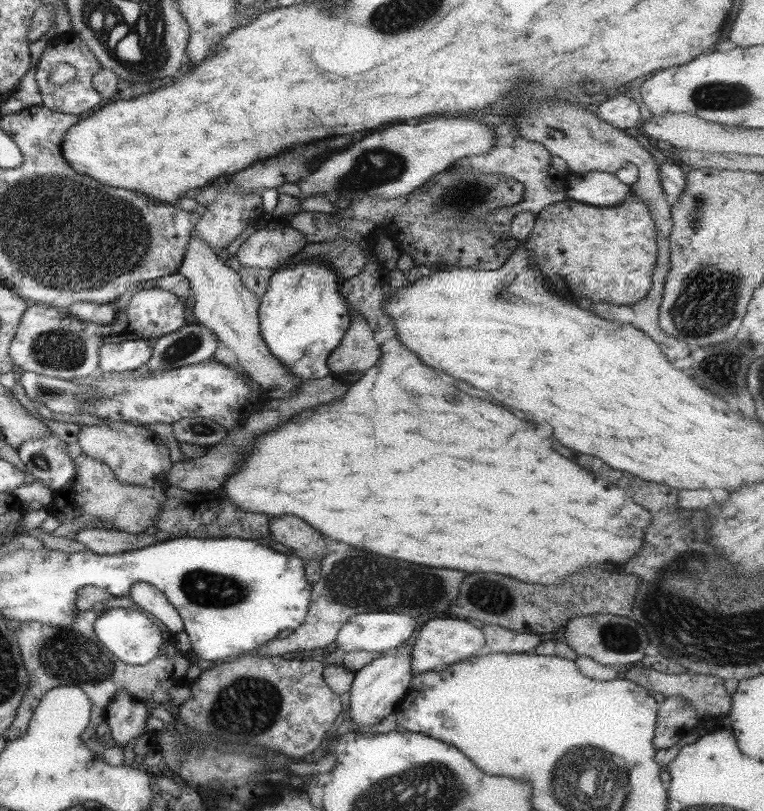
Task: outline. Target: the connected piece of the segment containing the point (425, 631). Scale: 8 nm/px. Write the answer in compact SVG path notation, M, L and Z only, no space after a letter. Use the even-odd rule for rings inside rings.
M463 618L429 619L419 630L411 648L411 673L415 675L440 670L483 653L484 649L485 640L481 629L467 623Z

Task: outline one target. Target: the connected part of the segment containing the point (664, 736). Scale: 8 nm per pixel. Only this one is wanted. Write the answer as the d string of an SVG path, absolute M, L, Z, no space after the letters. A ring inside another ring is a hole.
M679 696L666 697L659 704L652 740L653 748L671 748L685 734L693 734L698 723L691 703Z

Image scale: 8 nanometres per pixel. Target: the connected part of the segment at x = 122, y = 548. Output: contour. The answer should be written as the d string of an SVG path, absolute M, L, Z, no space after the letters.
M85 528L74 532L73 540L83 544L86 550L99 555L115 554L151 546L156 540L153 535L105 530L101 528Z

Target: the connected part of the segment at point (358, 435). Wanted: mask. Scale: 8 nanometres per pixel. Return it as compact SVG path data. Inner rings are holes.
M395 334L381 344L382 355L377 363L367 368L357 382L348 386L349 390L345 392L343 398L333 400L309 412L299 412L281 428L273 432L265 432L259 438L255 438L251 444L247 444L249 450L240 466L221 484L225 497L233 505L242 511L263 513L271 518L283 514L299 517L305 520L311 528L319 530L325 536L331 536L337 542L357 546L357 548L367 548L381 556L389 556L389 558L397 558L397 560L405 560L413 564L423 564L423 566L433 566L433 568L453 568L461 572L495 572L495 574L511 576L527 584L557 584L559 586L571 574L587 568L587 564L591 564L591 568L599 568L599 570L605 568L611 571L615 566L625 564L625 560L631 558L641 548L643 528L649 524L651 513L633 503L631 497L627 498L623 494L623 490L611 486L607 480L597 478L595 474L583 470L581 466L553 452L551 444L537 436L533 424L519 420L503 408L497 408L479 398L471 398L463 394L461 390L441 382L433 370L429 370L418 360L417 356L401 345Z

